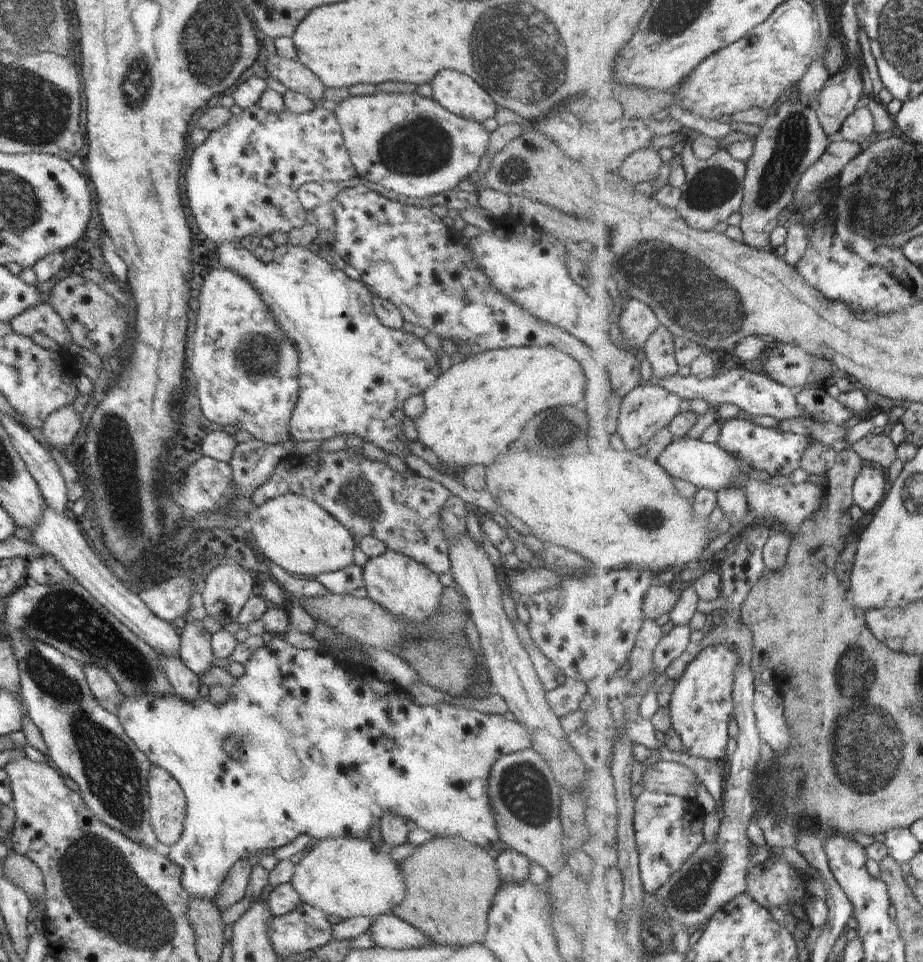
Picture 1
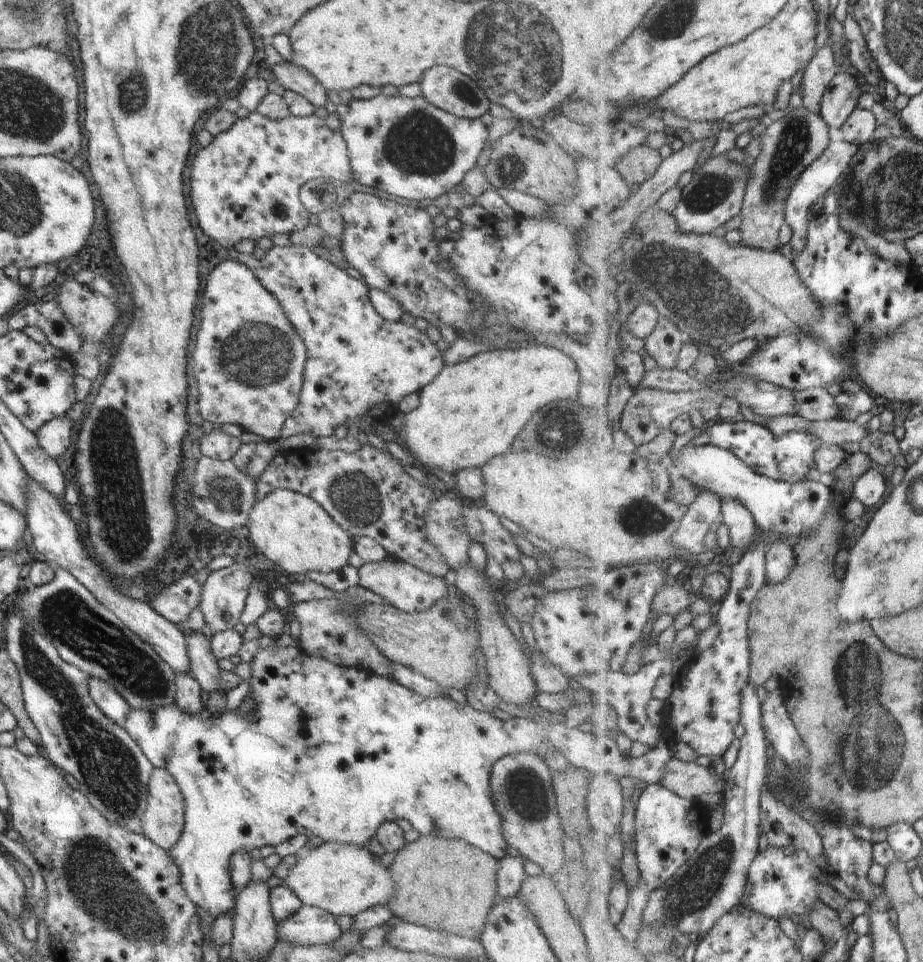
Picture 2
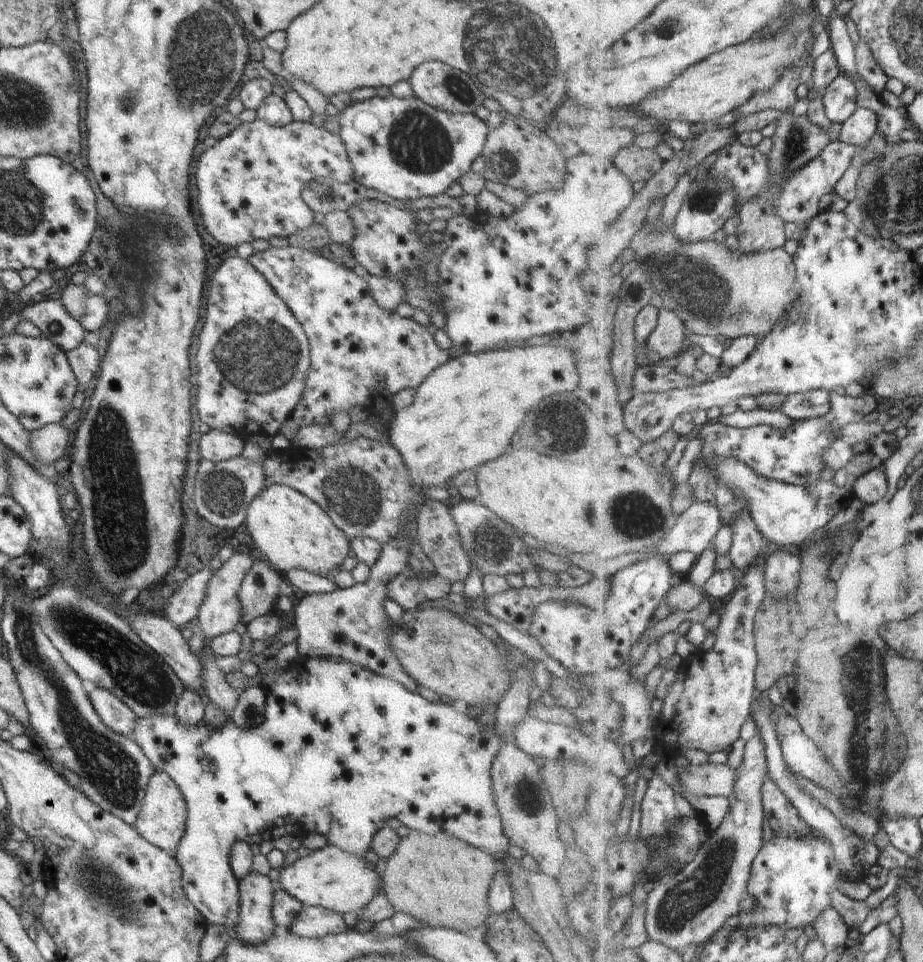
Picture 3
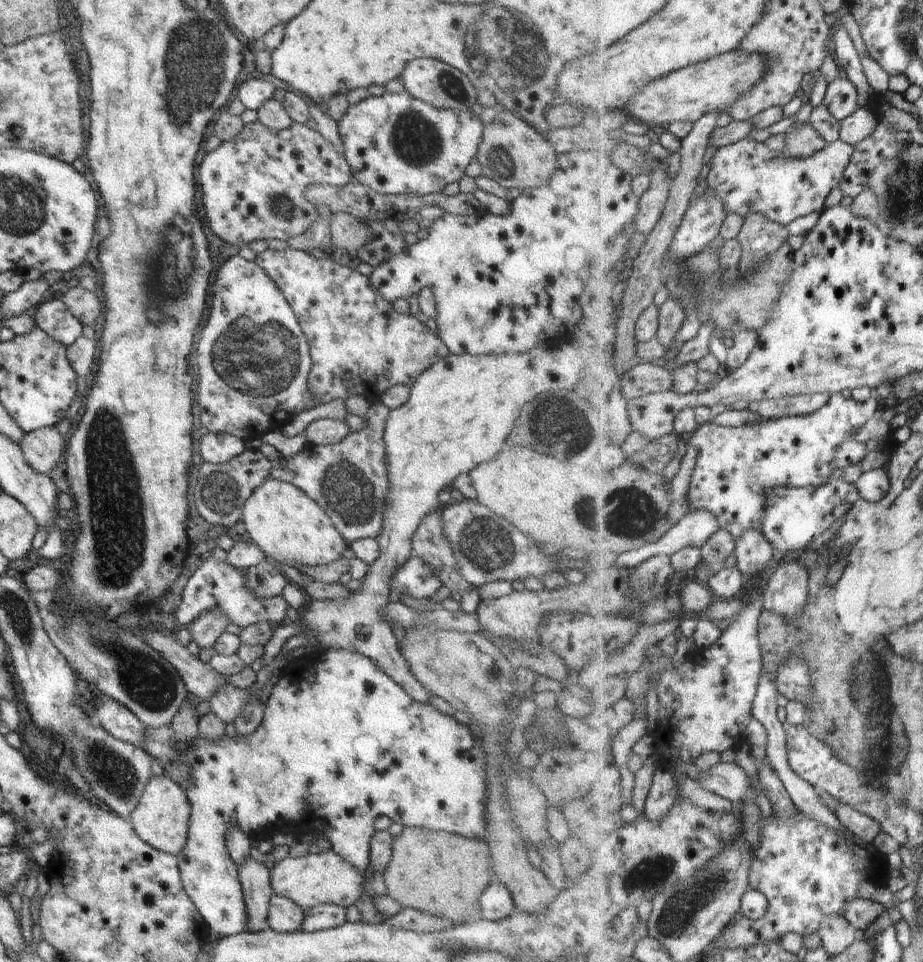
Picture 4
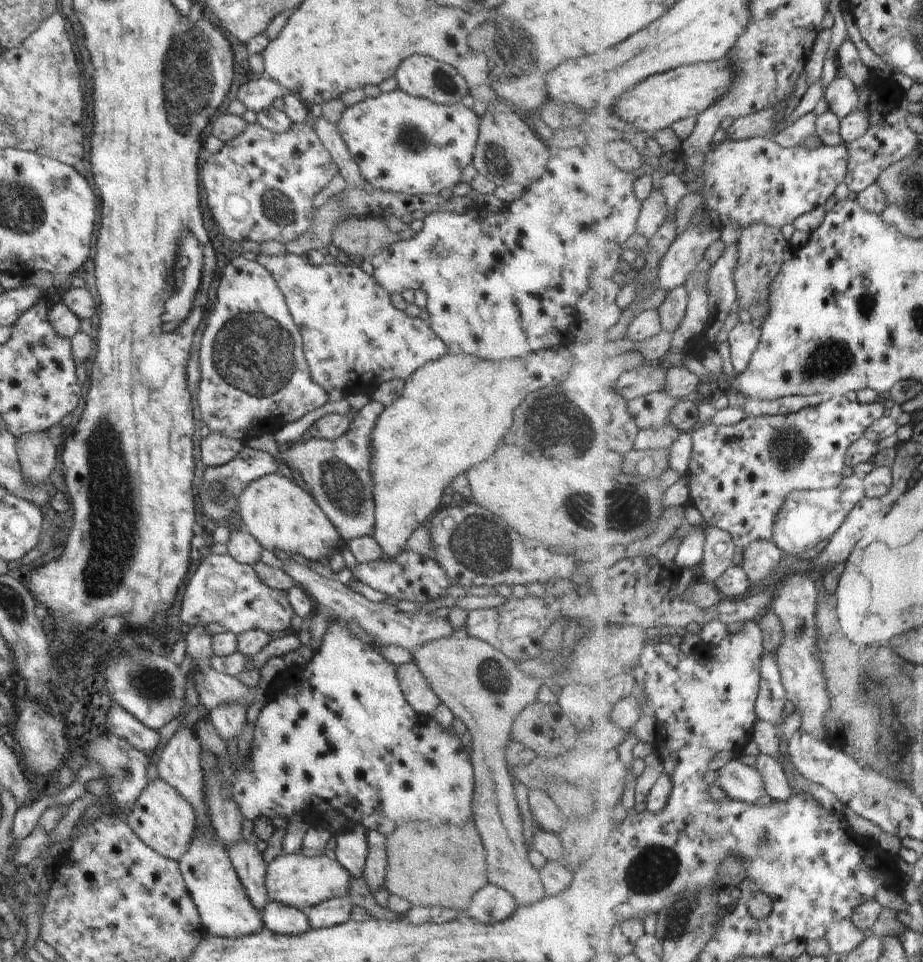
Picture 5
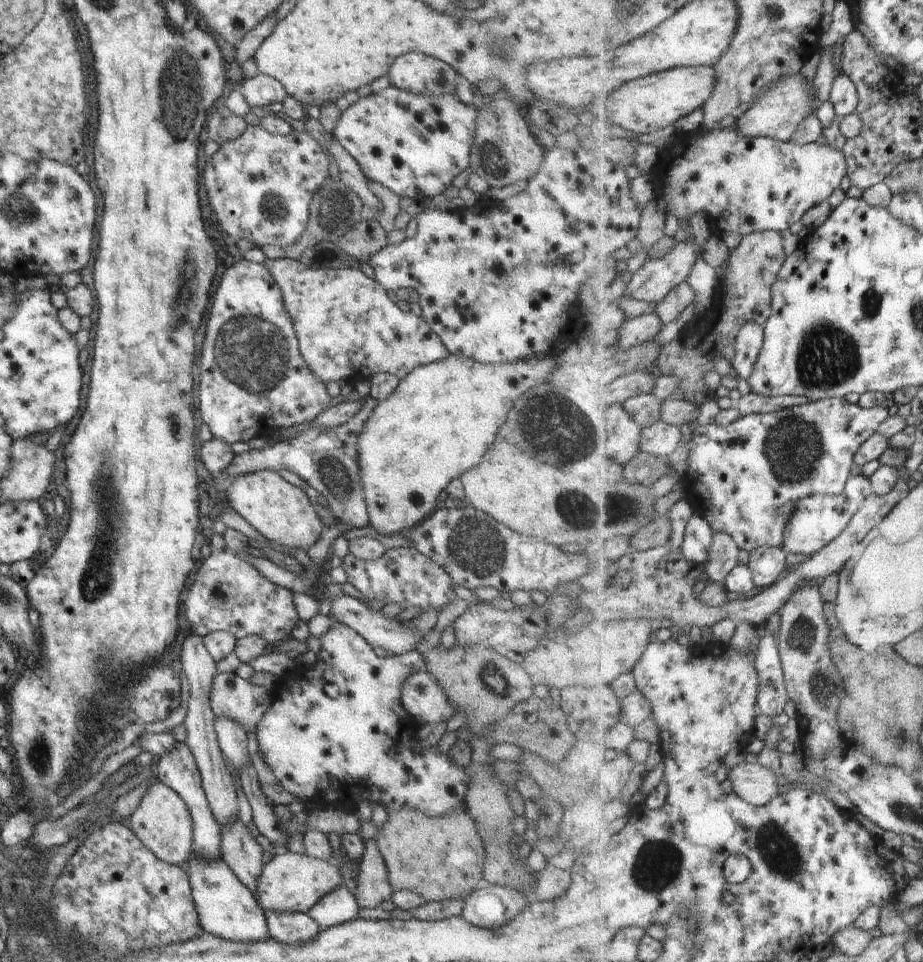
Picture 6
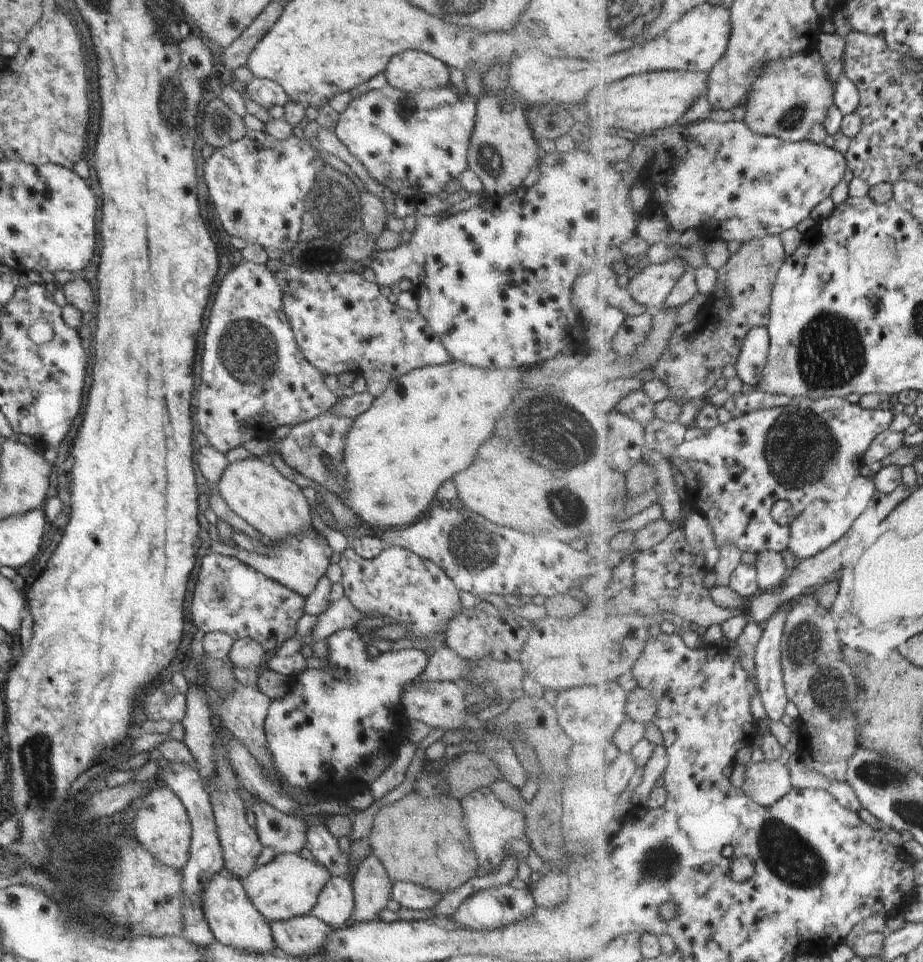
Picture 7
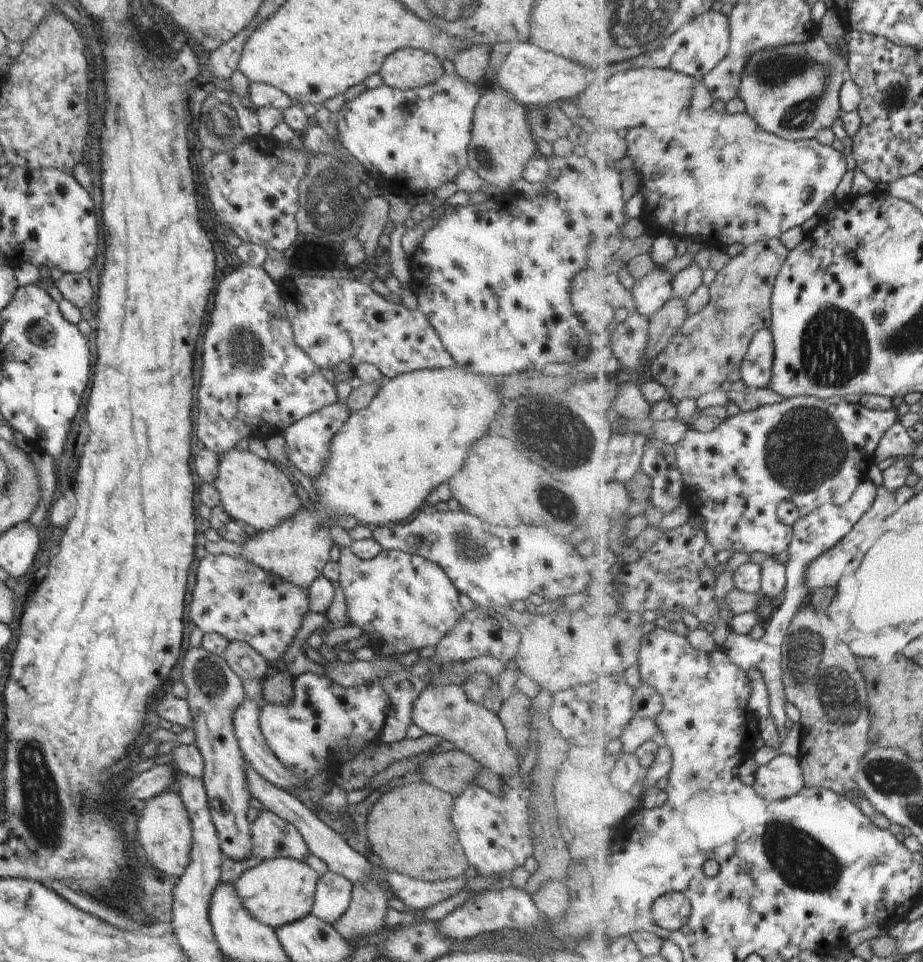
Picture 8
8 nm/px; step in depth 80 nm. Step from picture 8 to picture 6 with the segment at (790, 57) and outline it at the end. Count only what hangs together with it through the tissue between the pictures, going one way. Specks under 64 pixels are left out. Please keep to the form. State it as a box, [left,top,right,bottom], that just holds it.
[736,76,817,141]

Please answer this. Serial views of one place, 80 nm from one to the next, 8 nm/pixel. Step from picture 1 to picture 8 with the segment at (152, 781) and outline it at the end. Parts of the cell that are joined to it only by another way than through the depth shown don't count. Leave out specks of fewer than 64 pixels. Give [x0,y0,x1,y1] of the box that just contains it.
[136,790,193,882]

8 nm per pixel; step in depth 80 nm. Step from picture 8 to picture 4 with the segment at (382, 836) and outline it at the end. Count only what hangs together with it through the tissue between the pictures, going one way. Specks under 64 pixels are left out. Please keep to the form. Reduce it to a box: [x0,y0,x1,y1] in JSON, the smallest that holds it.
[383,827,493,925]

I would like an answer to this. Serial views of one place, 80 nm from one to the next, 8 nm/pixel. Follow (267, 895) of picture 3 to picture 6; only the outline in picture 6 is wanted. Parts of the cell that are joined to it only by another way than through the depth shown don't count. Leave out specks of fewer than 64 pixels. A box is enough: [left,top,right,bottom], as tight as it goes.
[220,818,265,895]

